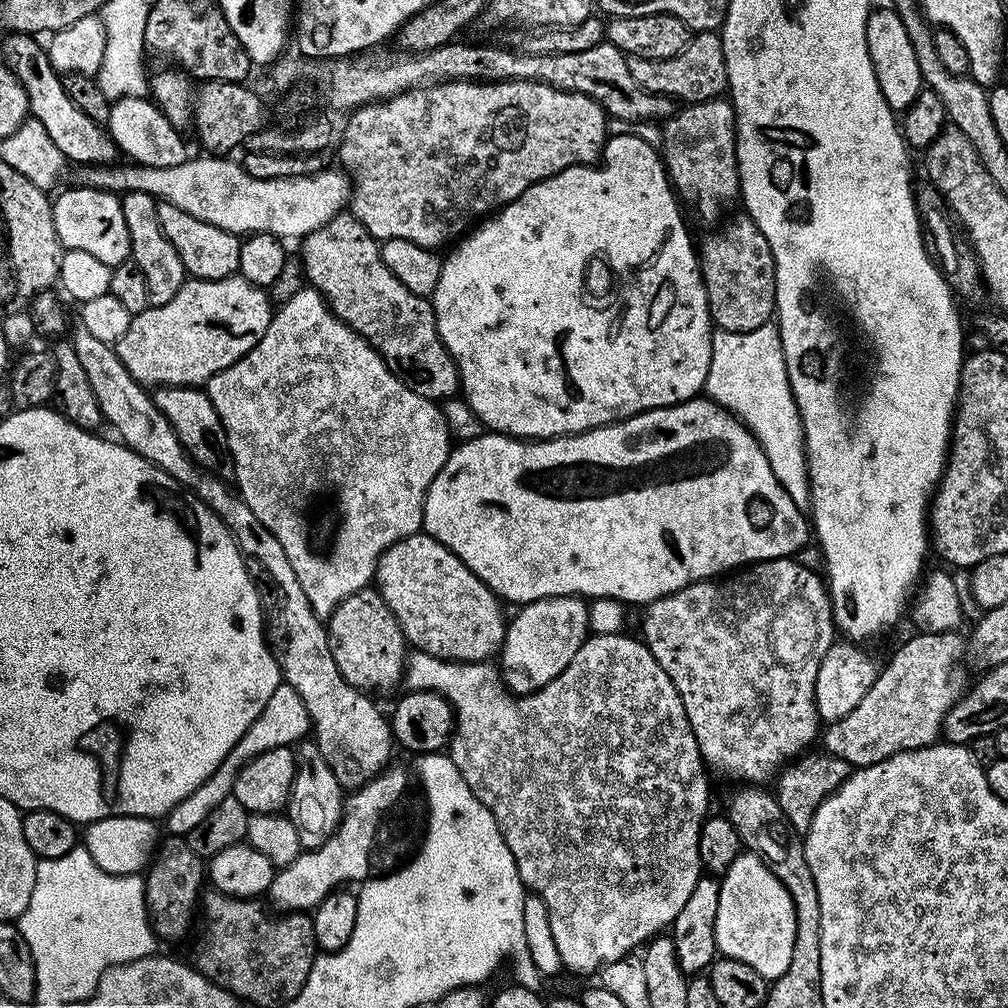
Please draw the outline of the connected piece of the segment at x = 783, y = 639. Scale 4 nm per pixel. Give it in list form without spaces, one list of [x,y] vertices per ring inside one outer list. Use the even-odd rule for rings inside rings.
[[[785,558],[782,560],[761,560],[755,564],[747,565],[747,567],[745,567],[743,570],[733,571],[731,574],[725,575],[723,578],[700,580],[696,584],[686,586],[674,594],[658,598],[654,603],[647,605],[647,607],[643,609],[644,633],[642,633],[642,639],[644,643],[648,645],[650,654],[654,654],[654,658],[658,662],[658,666],[662,666],[662,670],[666,670],[666,674],[670,678],[670,682],[674,682],[674,686],[678,690],[678,694],[684,703],[684,709],[688,715],[688,721],[692,727],[692,733],[698,742],[698,746],[700,747],[700,755],[704,757],[705,765],[707,765],[709,769],[717,768],[718,771],[725,772],[726,775],[733,776],[734,779],[740,780],[736,782],[747,782],[752,786],[763,785],[765,783],[763,780],[769,779],[768,781],[771,781],[785,764],[795,760],[797,756],[801,755],[801,753],[803,753],[805,749],[811,745],[808,743],[810,743],[811,740],[815,738],[815,736],[817,739],[818,729],[822,724],[820,715],[818,715],[816,712],[816,683],[818,682],[818,666],[822,666],[822,658],[826,658],[826,650],[830,650],[830,646],[834,642],[835,636],[832,635],[837,635],[838,629],[836,627],[835,620],[832,619],[832,597],[828,594],[827,583],[825,583],[825,581],[822,579],[821,573],[819,571],[817,571],[818,573],[811,572],[811,570],[808,569],[806,565],[799,564],[798,561],[799,559],[796,558]]]

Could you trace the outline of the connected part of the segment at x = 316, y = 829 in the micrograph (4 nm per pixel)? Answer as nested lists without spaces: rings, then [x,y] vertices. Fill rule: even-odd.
[[[315,742],[301,743],[299,748],[300,753],[296,756],[296,772],[294,768],[294,775],[290,780],[292,793],[288,795],[286,815],[298,829],[301,849],[307,850],[322,846],[322,842],[326,842],[336,833],[336,825],[344,815],[346,792],[341,788],[338,778],[334,778],[334,770],[326,766]]]

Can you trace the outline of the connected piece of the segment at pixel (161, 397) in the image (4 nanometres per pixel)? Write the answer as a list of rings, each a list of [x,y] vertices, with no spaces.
[[[181,384],[160,386],[155,389],[154,399],[158,410],[166,414],[174,434],[178,434],[178,442],[182,442],[182,446],[188,452],[188,457],[193,462],[221,478],[233,475],[232,455],[226,438],[226,430],[222,426],[222,418],[218,418],[218,410],[214,410],[214,402],[208,397],[203,387],[187,388]]]

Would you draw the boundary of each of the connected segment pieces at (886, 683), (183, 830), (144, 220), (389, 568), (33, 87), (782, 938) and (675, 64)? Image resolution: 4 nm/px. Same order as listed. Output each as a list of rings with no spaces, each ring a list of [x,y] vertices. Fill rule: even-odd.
[[[917,631],[914,636],[910,637],[896,653],[888,660],[888,665],[881,667],[876,674],[876,681],[874,686],[870,686],[870,690],[866,690],[866,698],[862,698],[862,702],[858,702],[858,706],[854,706],[854,710],[850,710],[850,714],[846,714],[846,718],[841,720],[833,720],[823,729],[822,740],[824,736],[824,744],[822,744],[823,751],[828,752],[832,756],[842,758],[847,764],[851,764],[853,769],[865,768],[871,764],[877,764],[882,762],[886,758],[890,758],[894,754],[899,752],[909,752],[915,748],[929,748],[932,744],[937,743],[941,739],[942,729],[944,727],[944,719],[946,714],[956,705],[956,701],[960,699],[962,695],[962,687],[956,681],[956,663],[965,659],[965,645],[966,640],[962,635],[959,636],[959,631],[947,631],[938,633],[924,633]]]
[[[281,682],[274,690],[274,694],[270,694],[270,698],[259,716],[254,718],[254,722],[249,724],[245,732],[241,732],[235,744],[227,749],[228,752],[225,751],[221,755],[220,764],[212,769],[208,779],[197,783],[196,789],[189,796],[182,797],[176,805],[173,803],[169,807],[166,817],[169,828],[167,831],[173,836],[187,838],[190,830],[194,830],[194,826],[198,826],[198,822],[204,821],[206,814],[210,814],[210,810],[214,810],[214,806],[218,806],[218,802],[222,802],[222,798],[232,795],[236,774],[243,764],[249,764],[254,758],[258,758],[258,754],[266,754],[266,750],[271,748],[287,749],[287,744],[294,743],[293,745],[295,745],[297,742],[303,741],[307,737],[304,735],[309,735],[309,732],[308,711],[302,698],[290,685]]]
[[[134,190],[123,193],[120,205],[126,218],[126,230],[130,234],[130,259],[146,277],[149,305],[170,302],[170,298],[174,298],[174,294],[178,294],[178,290],[184,284],[186,273],[182,266],[182,258],[178,258],[178,250],[174,250],[174,246],[170,246],[170,238],[162,234],[162,222],[158,222],[156,197],[142,190]]]
[[[423,530],[414,533],[413,536],[407,536],[398,542],[394,542],[380,555],[378,558],[378,566],[376,567],[374,587],[380,593],[380,597],[386,602],[386,606],[390,606],[394,618],[400,623],[400,629],[404,632],[405,640],[408,641],[413,649],[425,652],[431,656],[437,656],[443,660],[460,660],[463,664],[478,664],[491,661],[499,653],[503,645],[506,631],[506,616],[504,620],[504,612],[500,609],[502,607],[500,597],[495,592],[489,590],[442,542],[438,542],[436,537],[428,535]]]
[[[12,34],[4,44],[3,63],[20,79],[28,95],[28,110],[31,119],[46,126],[46,134],[54,141],[54,146],[62,150],[65,161],[72,160],[79,166],[108,166],[117,159],[115,141],[101,125],[96,124],[66,94],[61,73],[54,70],[45,45],[39,44],[32,34]]]
[[[741,851],[738,858],[723,873],[718,894],[718,914],[714,917],[714,942],[717,953],[721,957],[737,959],[752,966],[758,974],[771,982],[786,974],[786,966],[790,966],[790,954],[794,954],[794,938],[796,923],[794,922],[794,902],[790,894],[786,894],[786,886],[774,878],[774,874],[756,857],[755,852]]]
[[[719,31],[695,33],[689,39],[686,50],[682,50],[682,54],[674,54],[674,58],[651,60],[630,56],[628,66],[638,86],[642,86],[648,92],[656,92],[659,96],[671,96],[677,102],[714,100],[728,92],[726,54]]]

